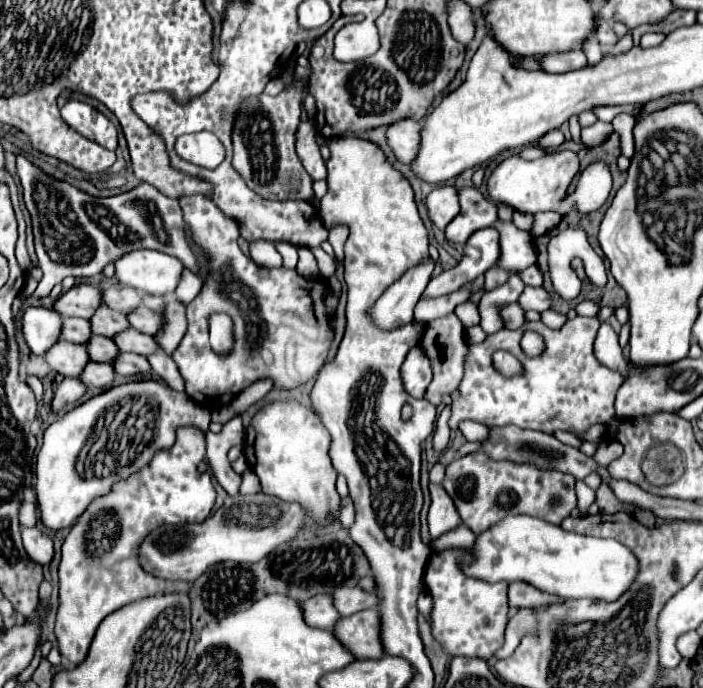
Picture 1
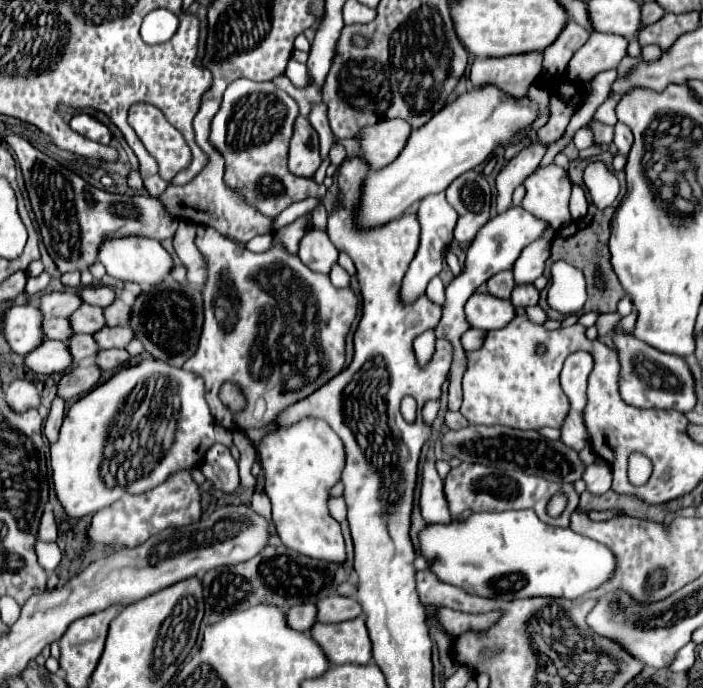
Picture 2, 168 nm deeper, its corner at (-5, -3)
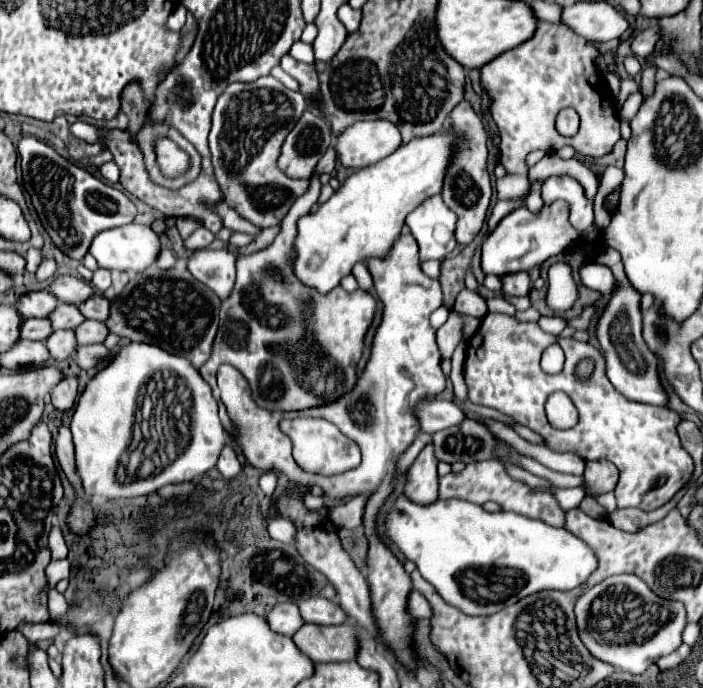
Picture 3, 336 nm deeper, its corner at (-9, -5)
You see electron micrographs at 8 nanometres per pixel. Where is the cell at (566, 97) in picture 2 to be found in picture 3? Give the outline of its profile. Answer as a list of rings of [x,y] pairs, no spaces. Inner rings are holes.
[[[537,21],[535,35],[527,43],[505,51],[481,67],[481,83],[491,91],[491,117],[501,135],[501,163],[507,169],[505,177],[496,181],[497,199],[521,201],[527,195],[530,184],[525,159],[535,149],[551,155],[571,145],[579,155],[595,159],[607,155],[621,139],[615,99],[601,85],[597,57],[599,49],[591,41],[579,39],[563,25]],[[565,107],[573,107],[581,115],[579,133],[573,137],[561,137],[555,129],[555,117]]]

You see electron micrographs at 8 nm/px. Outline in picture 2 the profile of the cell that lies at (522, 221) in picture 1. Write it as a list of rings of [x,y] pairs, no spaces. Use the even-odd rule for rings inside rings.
[[[511,207],[507,213],[497,215],[493,219],[489,219],[487,225],[483,225],[479,229],[479,233],[475,235],[475,239],[471,241],[471,247],[467,251],[467,259],[465,259],[465,269],[453,277],[453,281],[447,285],[445,295],[447,295],[447,303],[443,307],[443,317],[435,329],[437,337],[449,339],[455,347],[455,355],[453,355],[453,365],[451,365],[451,383],[449,383],[449,411],[459,411],[461,407],[461,375],[463,375],[463,347],[461,347],[461,335],[469,329],[467,321],[463,321],[463,305],[465,301],[477,291],[477,287],[481,283],[485,283],[489,277],[493,277],[499,271],[511,269],[515,259],[519,257],[521,249],[527,247],[529,243],[533,243],[539,239],[548,223],[542,219],[535,217],[525,211],[523,207]]]

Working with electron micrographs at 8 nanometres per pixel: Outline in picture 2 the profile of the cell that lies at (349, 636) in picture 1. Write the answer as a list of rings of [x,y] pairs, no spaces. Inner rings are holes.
[[[363,615],[333,625],[317,623],[315,629],[311,629],[311,635],[321,645],[323,653],[333,665],[341,663],[367,665],[373,659],[371,639],[367,635],[367,625]]]

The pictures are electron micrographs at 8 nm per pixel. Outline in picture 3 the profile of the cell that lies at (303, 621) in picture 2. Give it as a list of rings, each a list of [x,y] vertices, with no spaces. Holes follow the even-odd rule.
[[[279,603],[279,605],[275,605],[265,615],[265,621],[267,621],[267,625],[269,625],[269,629],[273,633],[287,635],[287,637],[291,637],[303,625],[303,619],[299,619],[299,609],[295,607],[295,603]]]

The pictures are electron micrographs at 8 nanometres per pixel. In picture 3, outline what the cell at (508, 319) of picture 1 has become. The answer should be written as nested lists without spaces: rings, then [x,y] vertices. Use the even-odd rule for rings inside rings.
[[[463,289],[455,303],[453,303],[453,309],[457,313],[463,313],[463,315],[471,315],[471,317],[485,317],[487,315],[487,305],[485,305],[485,299],[475,293],[475,291],[469,291],[469,289]]]

